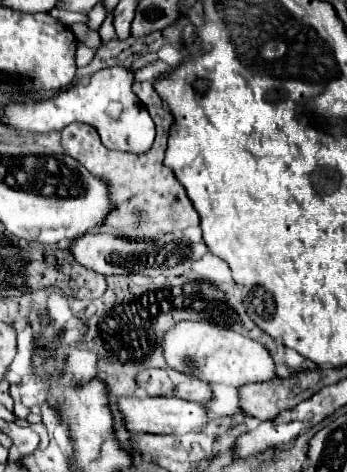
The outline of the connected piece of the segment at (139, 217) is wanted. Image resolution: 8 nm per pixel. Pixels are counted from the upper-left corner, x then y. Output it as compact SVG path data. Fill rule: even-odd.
M134 83L134 93L142 103L146 103L148 113L156 123L156 139L150 151L146 151L144 155L108 151L98 139L98 133L84 123L72 123L62 131L62 147L70 157L78 159L90 173L100 175L110 183L110 199L114 199L116 209L114 215L106 219L106 225L124 233L130 239L152 239L156 235L178 233L190 225L196 225L200 223L200 217L188 195L184 195L184 187L174 177L172 169L162 163L168 145L168 135L174 125L172 113L162 107L162 99L158 99L158 93L152 83Z

